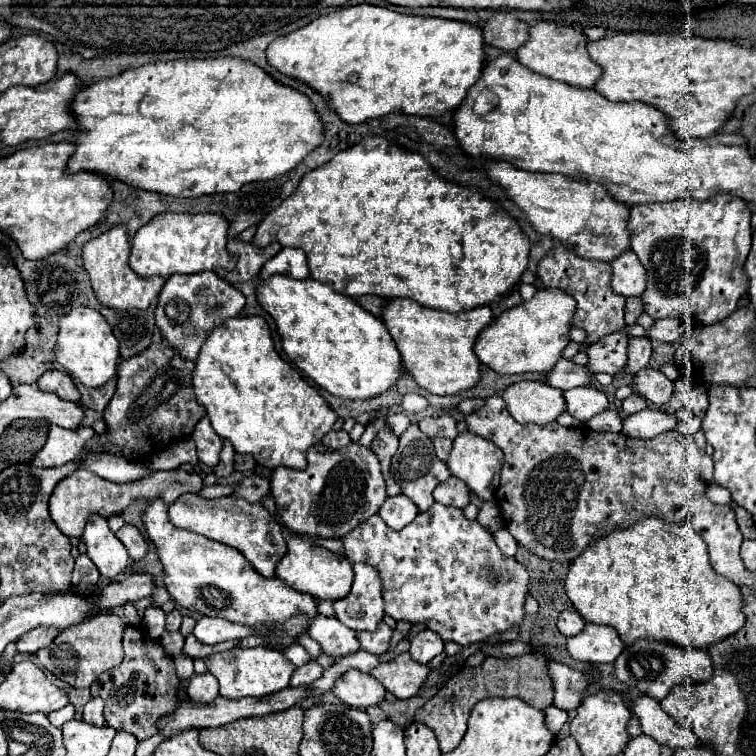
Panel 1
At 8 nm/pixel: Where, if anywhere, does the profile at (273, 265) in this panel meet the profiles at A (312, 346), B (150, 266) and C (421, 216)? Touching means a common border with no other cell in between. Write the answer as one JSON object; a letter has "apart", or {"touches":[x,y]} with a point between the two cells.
{"A":{"touches":[284,275]},"B":"apart","C":{"touches":[306,256]}}

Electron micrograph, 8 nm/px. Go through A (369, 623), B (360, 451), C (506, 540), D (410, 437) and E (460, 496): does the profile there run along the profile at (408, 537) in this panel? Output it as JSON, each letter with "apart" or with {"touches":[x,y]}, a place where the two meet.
{"A":{"touches":[380,579]},"B":{"touches":[358,524]},"C":{"touches":[500,549]},"D":{"touches":[428,508]},"E":{"touches":[448,505]}}

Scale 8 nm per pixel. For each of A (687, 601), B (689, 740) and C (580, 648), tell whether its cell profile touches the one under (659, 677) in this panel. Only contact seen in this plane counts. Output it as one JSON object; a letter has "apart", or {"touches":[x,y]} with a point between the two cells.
{"A":{"touches":[667,643]},"B":{"touches":[652,697]},"C":{"touches":[619,655]}}

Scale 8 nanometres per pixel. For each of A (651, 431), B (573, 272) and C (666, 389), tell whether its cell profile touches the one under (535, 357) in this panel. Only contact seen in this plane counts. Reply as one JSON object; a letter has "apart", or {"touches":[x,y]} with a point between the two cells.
{"A":"apart","B":{"touches":[564,294]},"C":"apart"}

